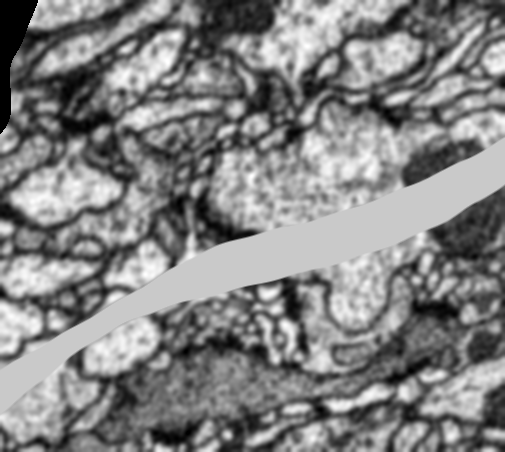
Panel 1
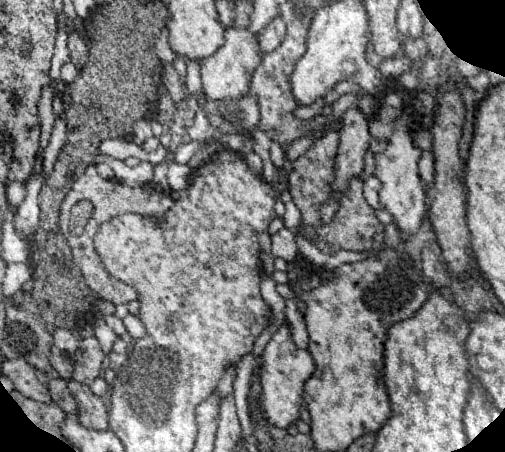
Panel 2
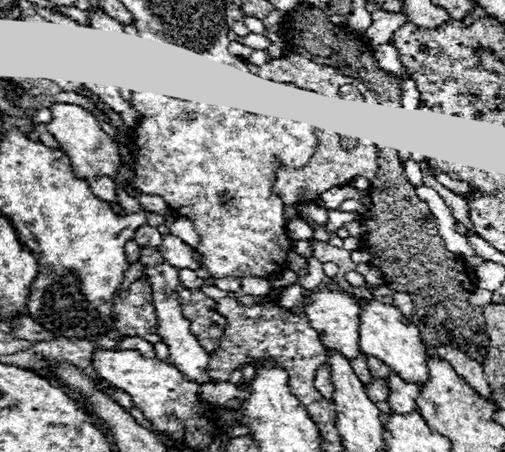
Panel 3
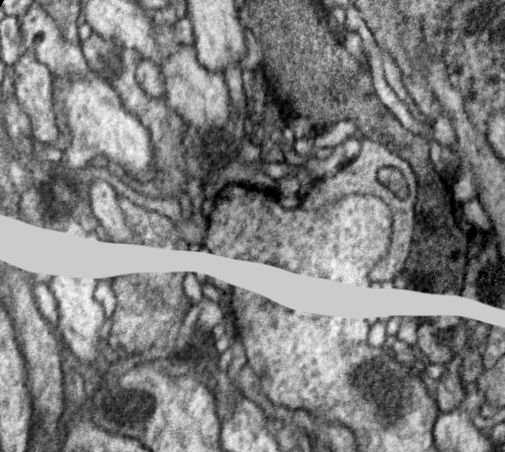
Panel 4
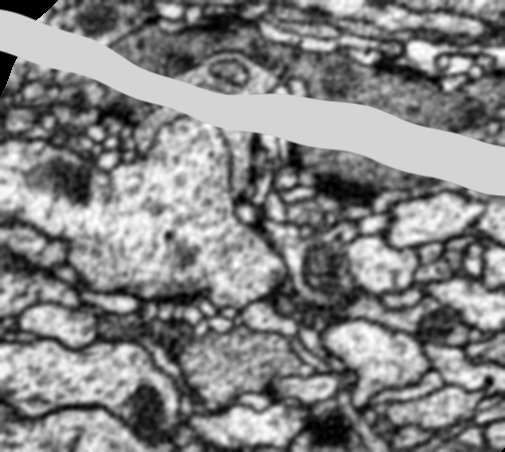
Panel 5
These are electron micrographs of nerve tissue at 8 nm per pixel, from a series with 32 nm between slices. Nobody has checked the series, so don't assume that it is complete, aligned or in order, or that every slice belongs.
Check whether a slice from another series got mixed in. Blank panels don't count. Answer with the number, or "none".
none

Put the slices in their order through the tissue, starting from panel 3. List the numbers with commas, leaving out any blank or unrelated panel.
3, 1, 2, 4, 5

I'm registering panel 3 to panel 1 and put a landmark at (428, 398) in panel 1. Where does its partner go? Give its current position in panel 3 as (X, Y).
(386, 9)

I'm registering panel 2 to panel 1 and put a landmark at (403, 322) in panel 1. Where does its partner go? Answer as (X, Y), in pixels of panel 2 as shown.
(87, 278)

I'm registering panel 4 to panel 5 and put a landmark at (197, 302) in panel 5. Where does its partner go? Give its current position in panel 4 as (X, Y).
(223, 303)

